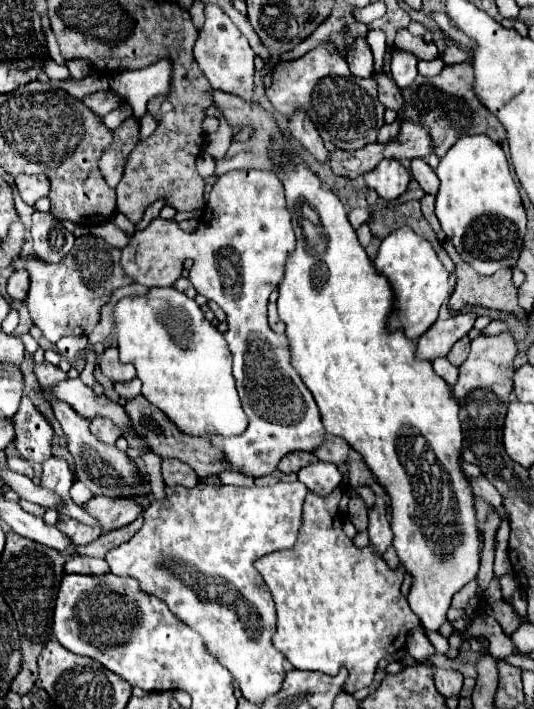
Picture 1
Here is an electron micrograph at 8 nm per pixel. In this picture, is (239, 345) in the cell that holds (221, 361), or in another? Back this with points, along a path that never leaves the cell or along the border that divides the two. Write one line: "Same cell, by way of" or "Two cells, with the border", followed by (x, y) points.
Two cells, with the border (244, 411), (239, 399), (238, 389), (236, 388), (236, 379), (234, 378), (233, 374), (233, 356), (230, 352), (228, 343), (224, 338), (224, 333)

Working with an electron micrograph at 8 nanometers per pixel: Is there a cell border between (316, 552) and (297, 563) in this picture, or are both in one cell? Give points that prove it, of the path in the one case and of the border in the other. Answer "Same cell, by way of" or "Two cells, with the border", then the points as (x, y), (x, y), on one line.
Same cell, by way of (308, 564)

